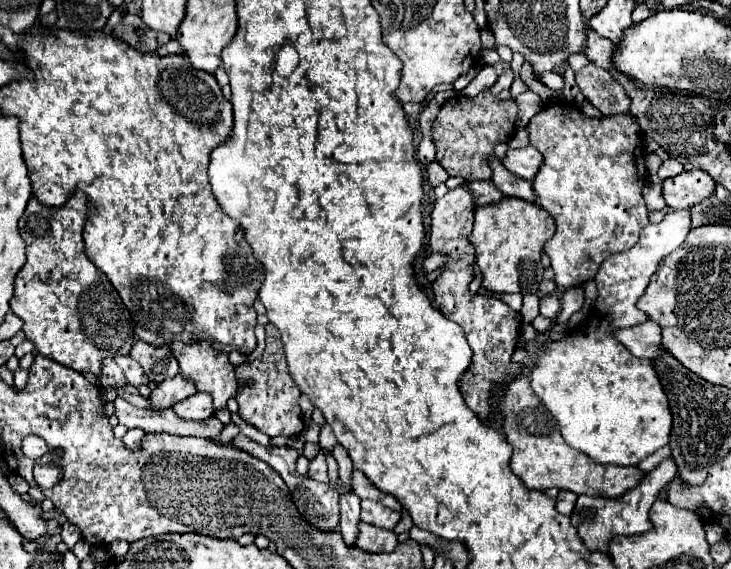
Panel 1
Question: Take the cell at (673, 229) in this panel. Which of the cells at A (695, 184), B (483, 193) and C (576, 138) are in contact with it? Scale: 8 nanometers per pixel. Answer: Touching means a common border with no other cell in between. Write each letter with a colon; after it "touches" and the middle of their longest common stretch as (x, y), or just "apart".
A: touches (681, 209)
B: apart
C: touches (622, 251)

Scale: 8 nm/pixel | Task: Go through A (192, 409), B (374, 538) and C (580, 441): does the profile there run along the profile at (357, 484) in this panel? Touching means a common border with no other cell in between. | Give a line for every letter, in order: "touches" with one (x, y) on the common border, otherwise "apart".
A: apart
B: apart
C: apart

